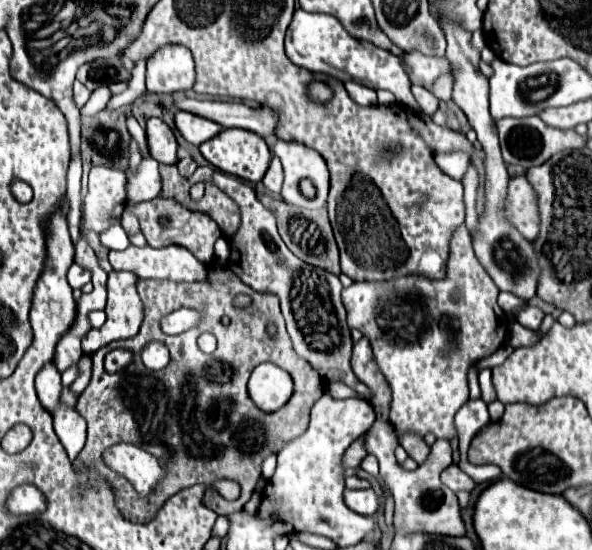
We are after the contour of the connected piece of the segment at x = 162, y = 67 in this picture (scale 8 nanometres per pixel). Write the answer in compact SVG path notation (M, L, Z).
M166 45L147 61L147 91L177 93L195 81L192 53L182 45Z

